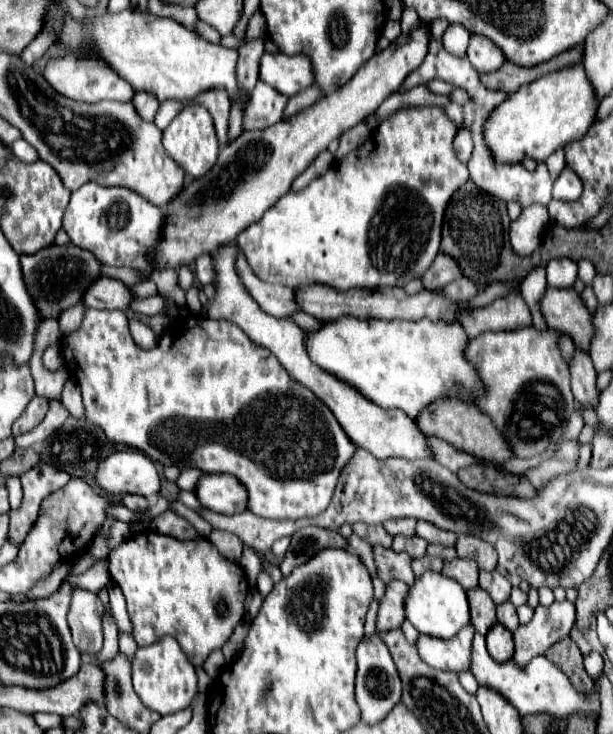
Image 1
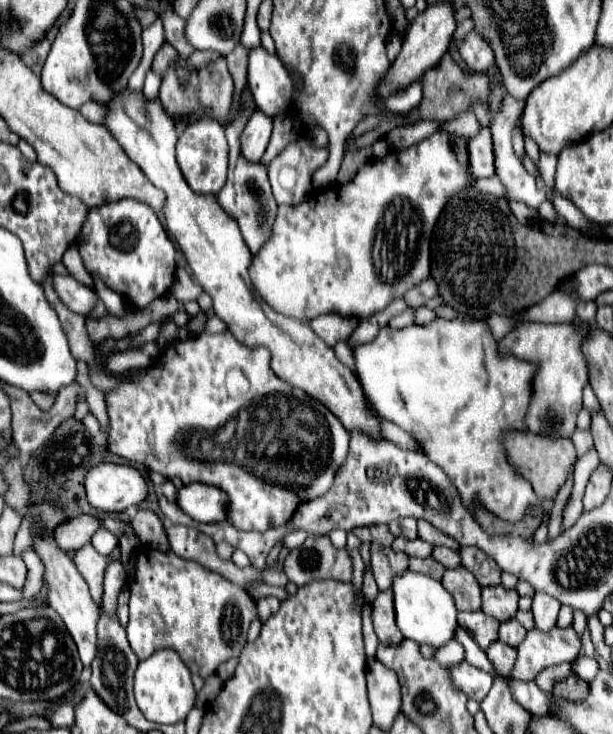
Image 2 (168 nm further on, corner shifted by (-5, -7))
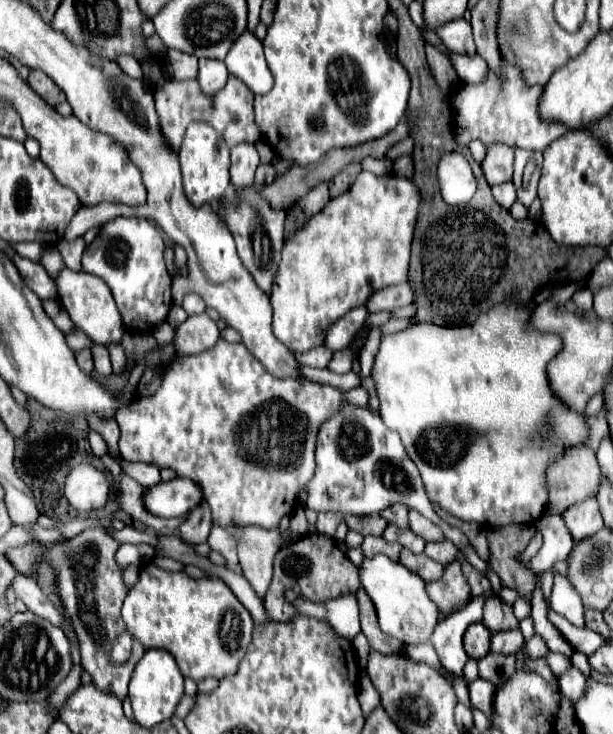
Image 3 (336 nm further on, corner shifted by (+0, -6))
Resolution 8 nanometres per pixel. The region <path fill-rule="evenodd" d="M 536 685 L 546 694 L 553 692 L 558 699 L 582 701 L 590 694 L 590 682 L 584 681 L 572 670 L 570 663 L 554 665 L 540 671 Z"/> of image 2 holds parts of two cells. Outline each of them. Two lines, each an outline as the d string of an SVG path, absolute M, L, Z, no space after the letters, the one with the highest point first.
M562 663L559 665L554 665L549 669L544 669L540 671L535 678L536 685L546 694L553 692L553 684L556 680L562 680L567 674L570 674L572 670L572 665L570 663Z
M571 670L562 680L556 680L553 684L553 693L558 699L582 701L590 694L590 682L584 681L578 674Z

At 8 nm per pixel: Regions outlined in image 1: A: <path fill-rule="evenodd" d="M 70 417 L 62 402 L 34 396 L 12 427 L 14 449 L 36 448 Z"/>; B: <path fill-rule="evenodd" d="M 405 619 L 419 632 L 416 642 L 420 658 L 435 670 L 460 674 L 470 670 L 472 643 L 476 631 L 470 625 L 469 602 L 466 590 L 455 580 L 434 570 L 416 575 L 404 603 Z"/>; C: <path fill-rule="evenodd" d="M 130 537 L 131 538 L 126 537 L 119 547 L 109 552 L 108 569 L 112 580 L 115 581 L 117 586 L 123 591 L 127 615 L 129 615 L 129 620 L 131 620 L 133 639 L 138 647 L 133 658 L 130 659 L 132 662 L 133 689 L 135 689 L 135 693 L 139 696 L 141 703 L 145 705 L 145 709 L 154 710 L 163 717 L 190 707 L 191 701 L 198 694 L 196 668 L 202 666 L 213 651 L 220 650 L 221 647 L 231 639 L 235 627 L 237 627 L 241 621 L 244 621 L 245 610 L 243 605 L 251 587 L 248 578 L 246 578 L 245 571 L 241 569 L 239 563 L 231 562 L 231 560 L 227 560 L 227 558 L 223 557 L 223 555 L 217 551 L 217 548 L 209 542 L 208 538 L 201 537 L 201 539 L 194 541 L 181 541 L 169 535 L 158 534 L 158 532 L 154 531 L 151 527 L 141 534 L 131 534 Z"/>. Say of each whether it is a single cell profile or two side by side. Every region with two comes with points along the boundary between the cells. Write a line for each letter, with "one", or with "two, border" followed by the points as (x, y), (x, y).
A: two, border (50, 401), (44, 418), (33, 429), (13, 437)
B: two, border (469, 625), (465, 625), (448, 639), (432, 637), (423, 633), (419, 634)
C: two, border (138, 648), (150, 645), (160, 637), (171, 636), (180, 645), (187, 659), (196, 667)

